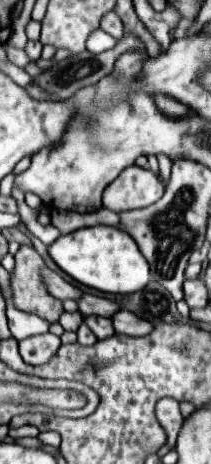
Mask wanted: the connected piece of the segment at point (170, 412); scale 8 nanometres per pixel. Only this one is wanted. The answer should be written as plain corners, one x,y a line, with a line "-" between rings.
159,400
157,416
159,416
159,422
167,428
167,444
173,446
185,424
185,418
181,416
181,410
179,410
179,402
177,400

